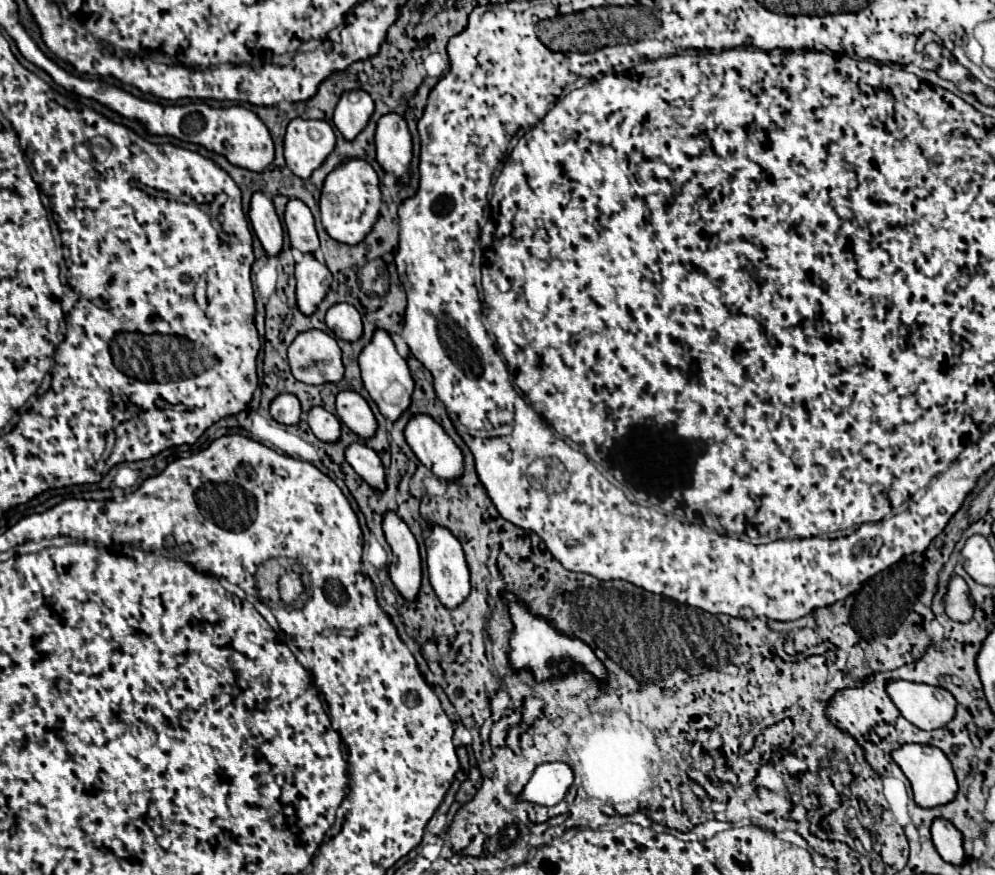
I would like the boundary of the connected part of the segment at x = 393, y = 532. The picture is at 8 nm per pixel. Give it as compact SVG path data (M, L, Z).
M386 513L382 521L382 529L386 535L388 545L392 547L392 553L396 555L394 561L390 563L390 579L394 587L408 599L416 599L418 589L420 589L420 579L422 579L422 569L420 569L420 555L418 555L418 543L408 529L408 525L394 513Z

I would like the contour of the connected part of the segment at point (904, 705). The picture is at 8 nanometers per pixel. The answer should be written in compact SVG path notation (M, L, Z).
M898 679L886 683L886 693L890 695L902 717L918 729L940 729L954 717L956 701L942 687Z

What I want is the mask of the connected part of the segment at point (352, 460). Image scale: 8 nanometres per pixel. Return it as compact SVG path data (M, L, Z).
M356 441L352 445L346 447L346 461L354 467L354 471L368 481L372 487L376 489L384 489L384 465L378 457L378 453L374 449L370 449L368 445Z

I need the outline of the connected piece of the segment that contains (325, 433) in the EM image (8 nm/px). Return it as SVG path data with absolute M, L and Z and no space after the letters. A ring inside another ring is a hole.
M312 407L308 411L308 425L320 441L338 441L340 437L340 421L322 407Z

